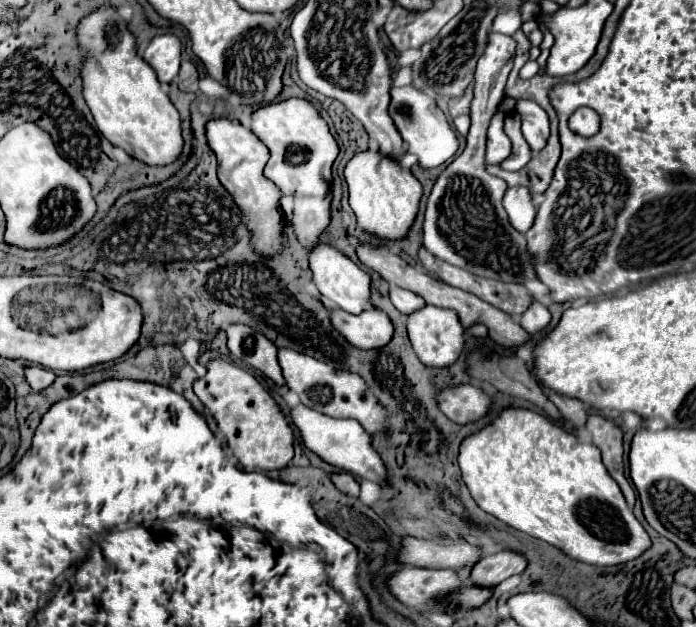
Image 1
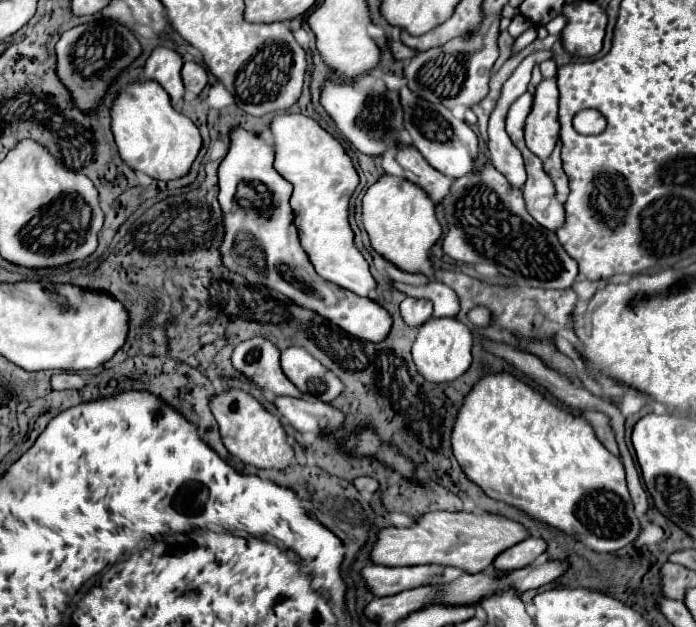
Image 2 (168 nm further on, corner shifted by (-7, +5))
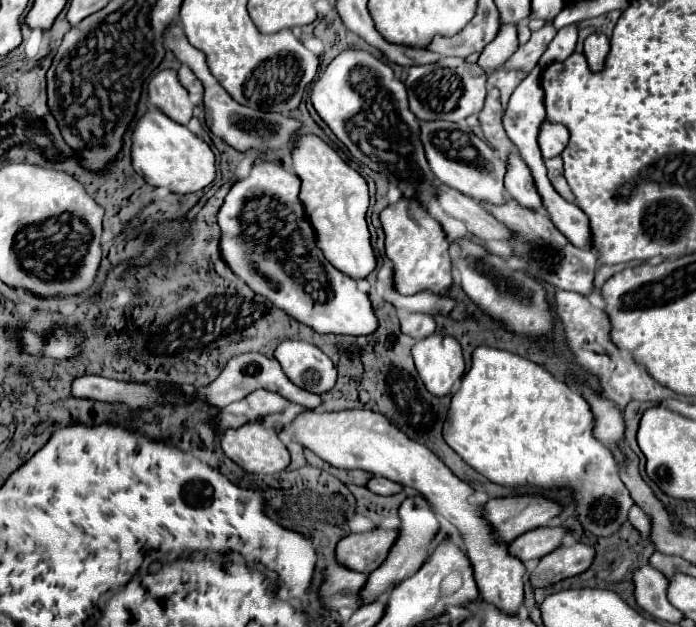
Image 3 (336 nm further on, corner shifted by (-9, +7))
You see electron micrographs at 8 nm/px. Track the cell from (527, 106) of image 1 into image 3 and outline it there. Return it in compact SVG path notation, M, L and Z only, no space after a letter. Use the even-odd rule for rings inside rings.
M545 121L541 125L541 131L539 131L539 147L541 147L541 153L543 153L545 159L561 155L561 151L567 145L567 141L569 141L569 133L567 133L565 127L551 125L549 121Z

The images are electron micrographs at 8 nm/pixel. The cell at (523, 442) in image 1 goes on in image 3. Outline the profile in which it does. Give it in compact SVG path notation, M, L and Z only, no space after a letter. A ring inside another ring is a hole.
M481 345L471 353L471 367L451 399L443 437L463 461L499 485L533 485L539 489L573 487L577 491L577 519L581 525L597 537L609 537L627 521L633 499L619 479L615 459L607 447L593 437L593 423L593 413L581 393L569 389L569 385L557 381L549 371L529 359Z

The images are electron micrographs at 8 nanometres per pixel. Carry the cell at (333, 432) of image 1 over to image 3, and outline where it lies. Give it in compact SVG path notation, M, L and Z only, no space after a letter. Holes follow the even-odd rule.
M257 389L249 393L245 401L249 405L249 415L253 417L269 417L273 413L281 413L289 405L289 401L285 401L281 395L265 389Z

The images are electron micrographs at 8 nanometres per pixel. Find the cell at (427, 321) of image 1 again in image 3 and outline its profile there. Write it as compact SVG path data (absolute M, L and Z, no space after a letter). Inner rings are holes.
M431 335L413 347L415 367L425 389L435 397L451 395L465 373L461 345L449 335Z

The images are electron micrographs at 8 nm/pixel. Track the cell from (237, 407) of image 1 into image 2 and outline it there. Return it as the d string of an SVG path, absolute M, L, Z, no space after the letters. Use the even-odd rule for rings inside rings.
M233 387L213 395L209 405L213 417L219 423L223 445L233 457L241 459L243 463L255 465L259 469L285 469L289 463L293 463L295 451L287 443L287 433L281 421L273 413L269 413L251 393Z

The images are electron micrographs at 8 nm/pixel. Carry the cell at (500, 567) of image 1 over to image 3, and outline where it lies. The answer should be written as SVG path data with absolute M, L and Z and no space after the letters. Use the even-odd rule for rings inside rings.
M537 527L519 535L515 541L511 541L509 551L521 561L541 559L553 549L561 547L561 541L567 533L569 531L565 527Z

